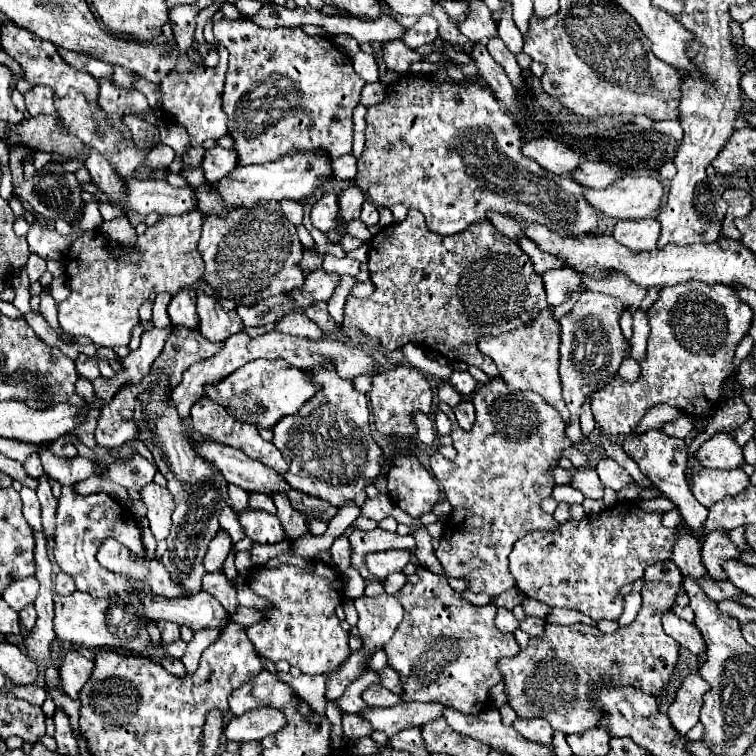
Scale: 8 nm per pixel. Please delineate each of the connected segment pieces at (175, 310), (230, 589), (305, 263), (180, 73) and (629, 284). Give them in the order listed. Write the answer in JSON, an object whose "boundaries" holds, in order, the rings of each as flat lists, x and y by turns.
{"boundaries":[[[187,289,187,291,177,293,167,307,171,323,179,327,187,327,187,329,199,329,199,315,197,315,195,305,197,305,195,291]],[[215,571,215,573,203,575,201,583,203,583,203,591,207,591,209,595,213,595,231,615,237,613,237,609,239,609,237,587,227,581,227,577,225,577,223,571]],[[311,249,311,251,305,251,305,253,303,253,301,269,303,269,303,271,305,271,305,269,315,271,315,269,319,269,319,267,321,267,321,263,323,263,323,257,319,257,319,255]],[[219,49,219,65,217,67,201,67,193,69,183,57,179,63,179,69,175,73,169,73,161,81,161,91,163,93,181,93,183,99,183,117,181,123,189,133,191,147,199,147,205,139,219,139,227,135,227,115,221,107,221,95,223,95,223,81,227,73,227,49]],[[611,273,607,277,603,277,603,279,595,279,595,277,589,277,589,275,581,275,581,281,587,285,589,291,601,291,601,293,607,293,607,295,617,297,625,305,625,309,629,309,631,313,637,311,639,303,647,295,647,289,635,285,633,281,629,281,621,273]]]}

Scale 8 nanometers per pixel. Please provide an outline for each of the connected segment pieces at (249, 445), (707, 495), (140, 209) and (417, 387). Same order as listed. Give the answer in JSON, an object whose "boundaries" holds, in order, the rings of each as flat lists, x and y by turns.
{"boundaries":[[[201,397,201,399,191,407,191,425,193,425,193,429,195,429,199,435,203,435,203,437,207,437,207,439,211,439,211,441,217,441,217,443,223,443,223,445,231,445,231,447,235,447,235,449,241,449,247,457,251,457,251,459,255,459,255,461,261,461,261,463,267,465,267,467,277,469,279,475,285,475,287,463,285,463,281,451,279,451,273,443,265,441,265,439,259,435,259,431,257,431,257,427,255,427,253,423,235,419,233,415,229,415,229,413,223,409,223,405,217,405,215,401,209,401,207,397]],[[701,469,691,471,691,491,695,499,711,507,713,503,725,499,725,497,737,497,749,487,749,477,743,473,743,469,733,471,713,471,713,469]],[[131,179,125,181,127,185,127,211,137,211,141,215,149,215,149,213,159,213,159,215,183,215,189,213,197,207,197,191,191,187,183,187,183,189,175,189,165,181,155,181,155,179]],[[397,365,395,369,377,373,373,377,373,387,369,391,369,399,371,399,375,427,377,427,379,433,415,439,415,423,411,421,411,413,423,411,423,413,429,415,433,391,431,391,431,385,423,377,421,371,417,371,415,367,409,367,409,365]]]}

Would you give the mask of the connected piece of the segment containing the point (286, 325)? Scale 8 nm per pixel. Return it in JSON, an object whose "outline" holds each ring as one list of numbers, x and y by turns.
{"outline":[[291,313,285,315,275,331,279,333,287,333,287,335,295,335,295,337,303,337,303,339,311,339,311,341,319,341,323,336,323,331,303,313]]}

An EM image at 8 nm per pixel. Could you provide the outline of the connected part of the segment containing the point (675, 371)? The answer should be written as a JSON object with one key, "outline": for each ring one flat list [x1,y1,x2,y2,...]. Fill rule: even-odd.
{"outline":[[687,281,663,287,659,291,657,301,647,309,649,317,649,339,647,339,647,351,645,359,641,361,641,377,639,381,625,381,619,375,615,375,611,381,607,381,601,389,597,389,591,397,591,409,597,425,609,433,609,435,631,435,635,433,637,423,643,419,647,409,667,403,671,407,681,409,691,419,705,419,719,407,719,399,723,395,725,379,731,377,735,365,735,347,739,345,741,337,749,331,753,321,753,311,749,305,739,301,735,291,729,285,709,285,699,281]]}

